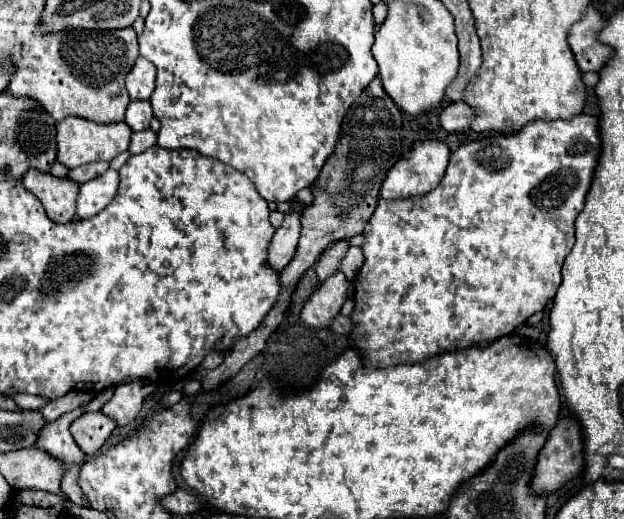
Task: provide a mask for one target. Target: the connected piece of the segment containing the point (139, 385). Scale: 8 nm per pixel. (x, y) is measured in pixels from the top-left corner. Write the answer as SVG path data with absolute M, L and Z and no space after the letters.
M146 380L124 383L114 390L114 396L102 406L102 412L116 420L118 426L126 426L136 418L144 398L151 394L152 387L154 385Z

